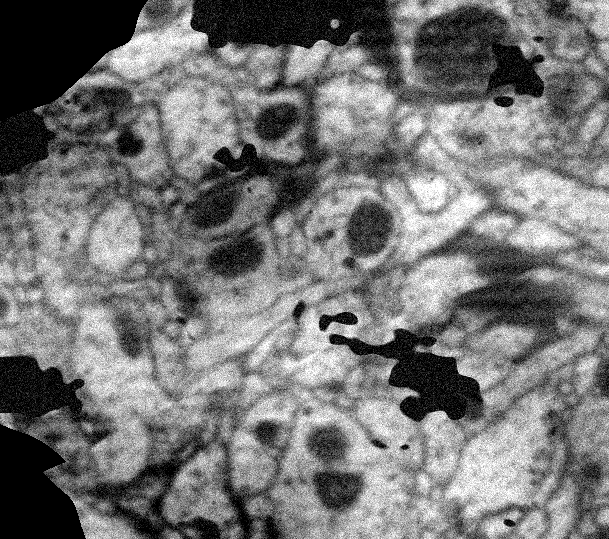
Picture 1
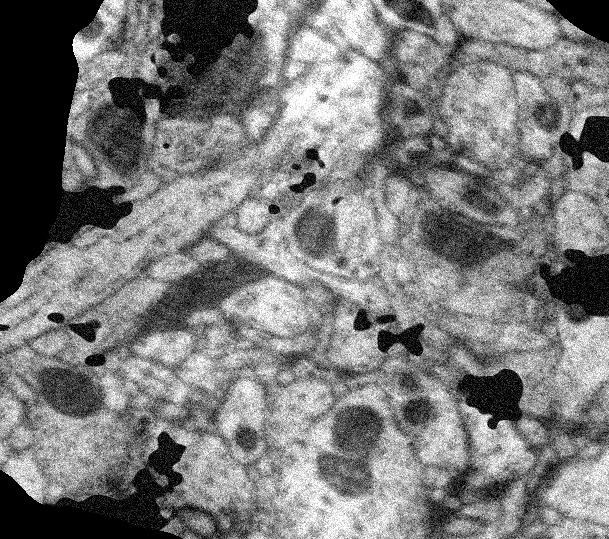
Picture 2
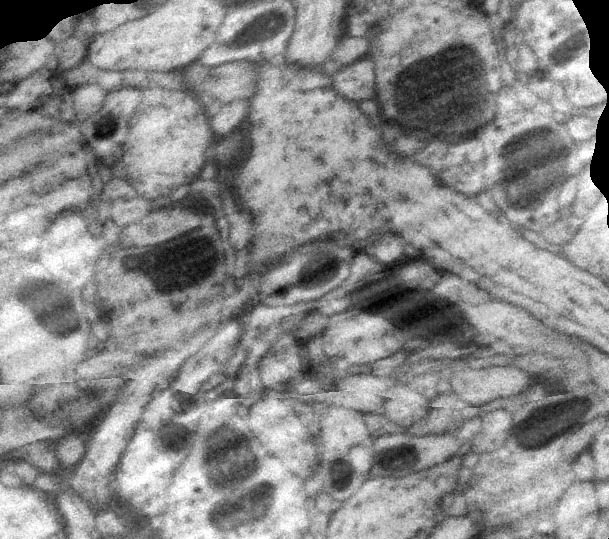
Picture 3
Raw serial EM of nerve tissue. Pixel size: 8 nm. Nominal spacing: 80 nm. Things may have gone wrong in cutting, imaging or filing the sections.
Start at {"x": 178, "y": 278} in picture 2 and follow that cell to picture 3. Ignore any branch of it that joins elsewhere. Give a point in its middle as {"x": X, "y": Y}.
{"x": 453, "y": 289}

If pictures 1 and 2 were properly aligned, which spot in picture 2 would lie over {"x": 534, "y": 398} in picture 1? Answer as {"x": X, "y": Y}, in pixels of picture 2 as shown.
{"x": 156, "y": 404}

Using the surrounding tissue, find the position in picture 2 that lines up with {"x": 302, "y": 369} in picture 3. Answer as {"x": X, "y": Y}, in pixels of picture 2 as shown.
{"x": 333, "y": 346}

